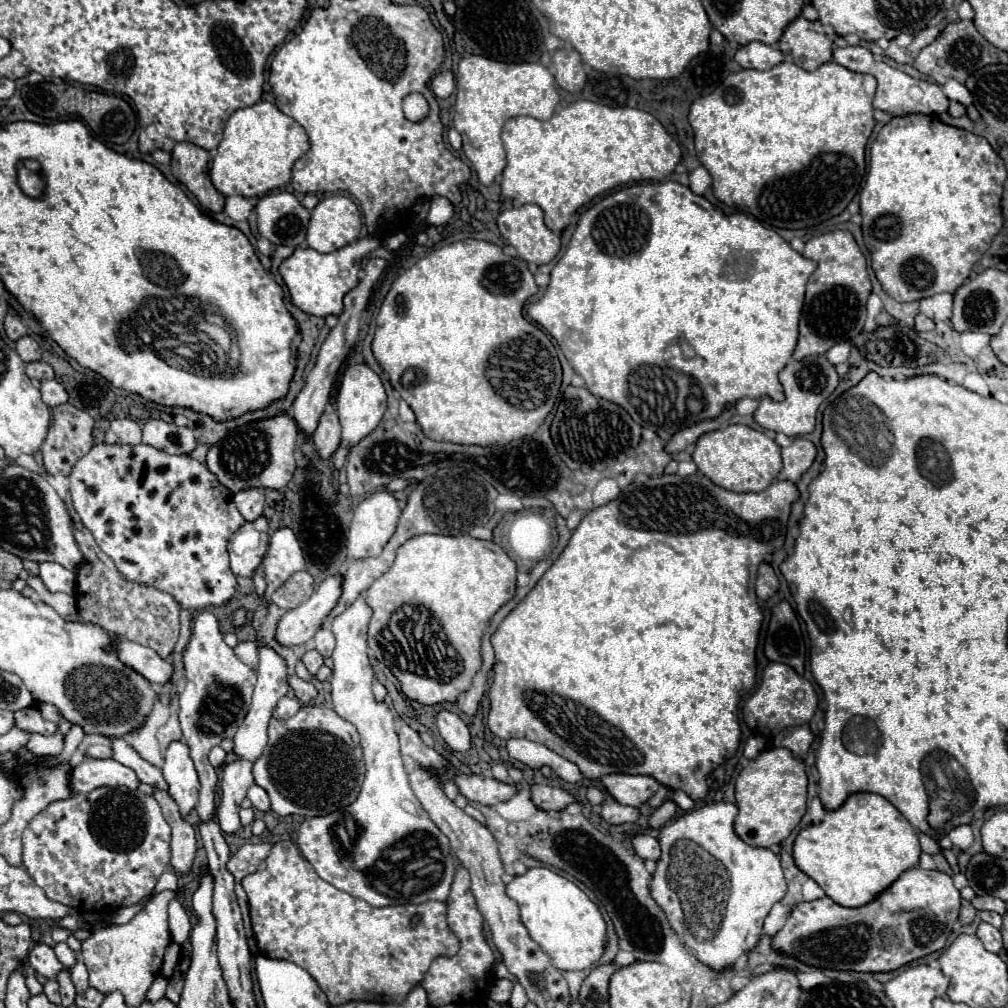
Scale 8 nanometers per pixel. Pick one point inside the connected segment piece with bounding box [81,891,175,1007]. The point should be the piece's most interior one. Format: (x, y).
(128, 957)

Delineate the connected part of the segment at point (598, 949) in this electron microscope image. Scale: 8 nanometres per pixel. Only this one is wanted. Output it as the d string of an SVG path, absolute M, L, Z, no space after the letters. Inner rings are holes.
M547 867L529 869L525 875L513 877L507 895L519 903L521 921L531 939L551 957L561 971L591 969L603 955L607 943L607 925L599 907L569 879Z

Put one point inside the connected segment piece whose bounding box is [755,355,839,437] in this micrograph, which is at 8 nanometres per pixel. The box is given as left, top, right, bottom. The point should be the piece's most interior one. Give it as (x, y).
(807, 383)

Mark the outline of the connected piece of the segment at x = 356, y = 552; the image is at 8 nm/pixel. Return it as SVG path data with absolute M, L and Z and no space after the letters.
M377 491L361 501L349 527L347 557L377 557L391 539L399 515L399 501L387 491Z

